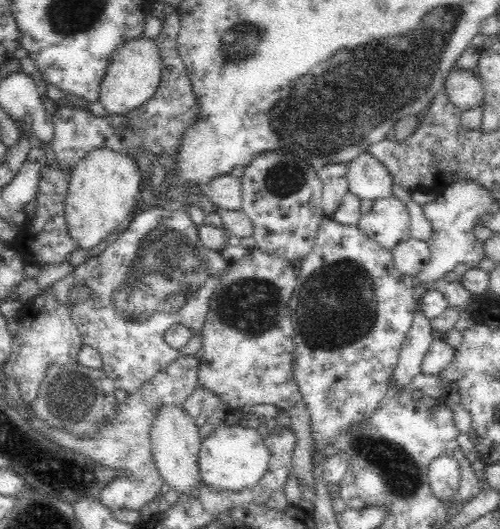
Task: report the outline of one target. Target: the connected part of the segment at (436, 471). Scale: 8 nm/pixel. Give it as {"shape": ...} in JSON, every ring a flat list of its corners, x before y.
{"shape":[[440,456,429,465,430,490,442,501,451,499,459,487,460,465,452,457]]}

